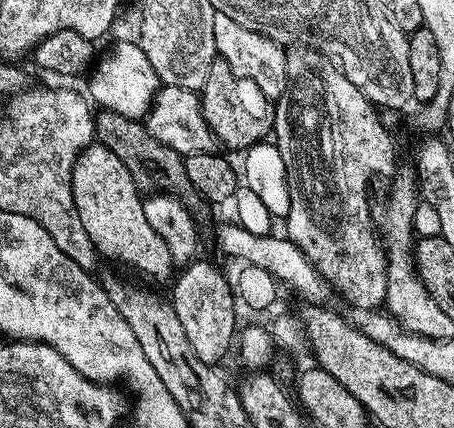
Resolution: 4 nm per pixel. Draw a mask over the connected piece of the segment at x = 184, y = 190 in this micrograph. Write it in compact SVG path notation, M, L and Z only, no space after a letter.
M98 110L95 115L95 139L123 161L127 169L131 169L131 177L137 190L142 193L168 193L176 195L182 201L194 198L195 192L187 177L184 158L175 153L175 149L167 149L163 141L155 141L146 129L144 122L131 117L120 116L117 112Z

